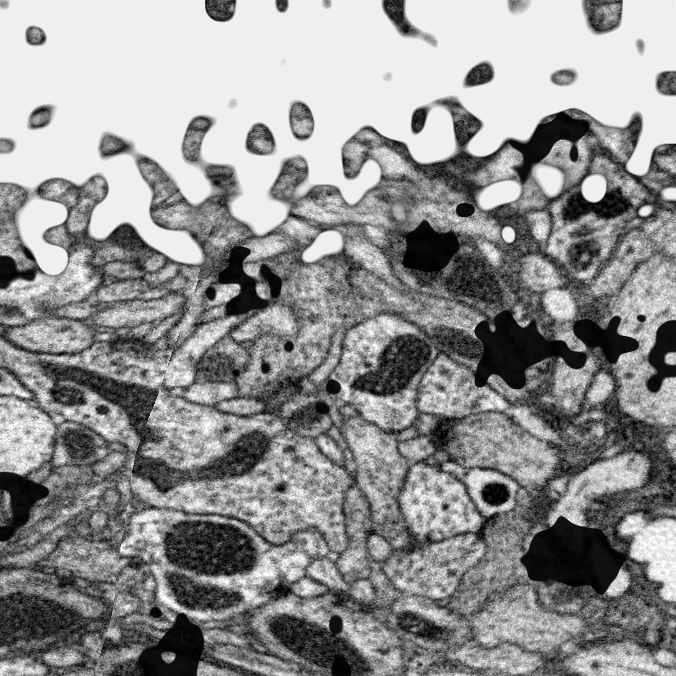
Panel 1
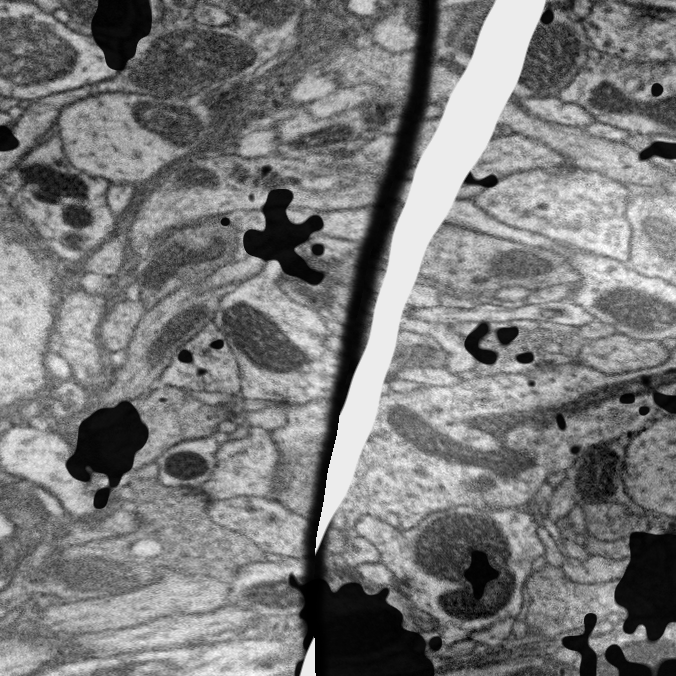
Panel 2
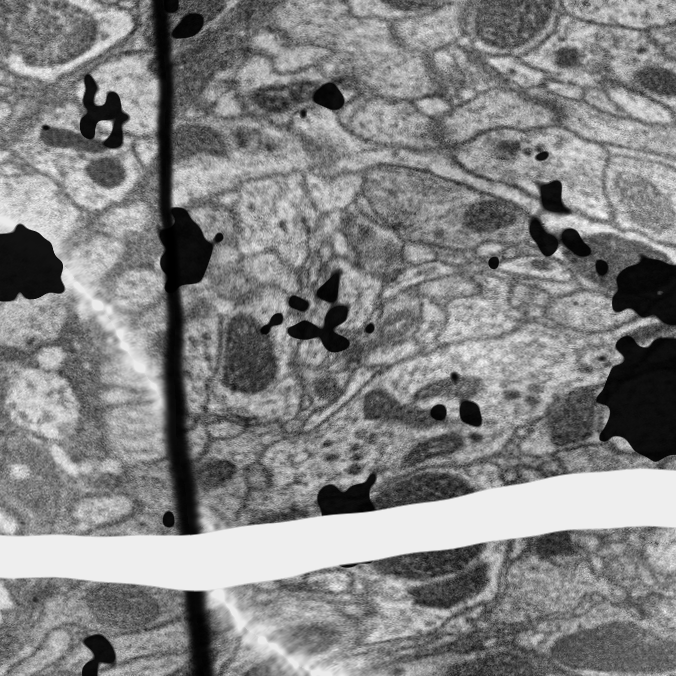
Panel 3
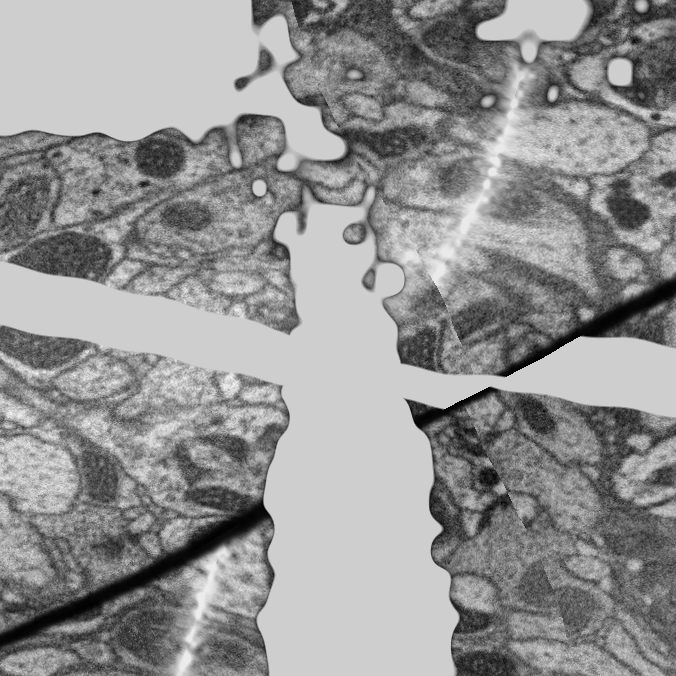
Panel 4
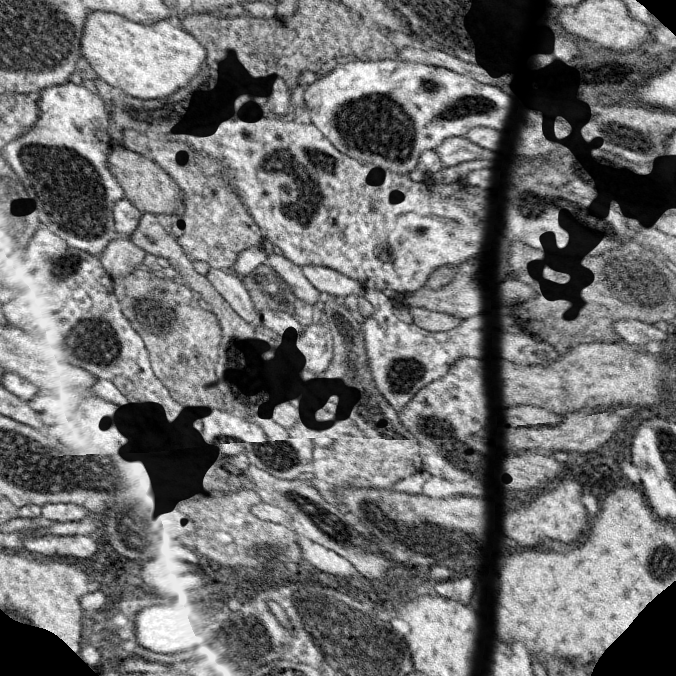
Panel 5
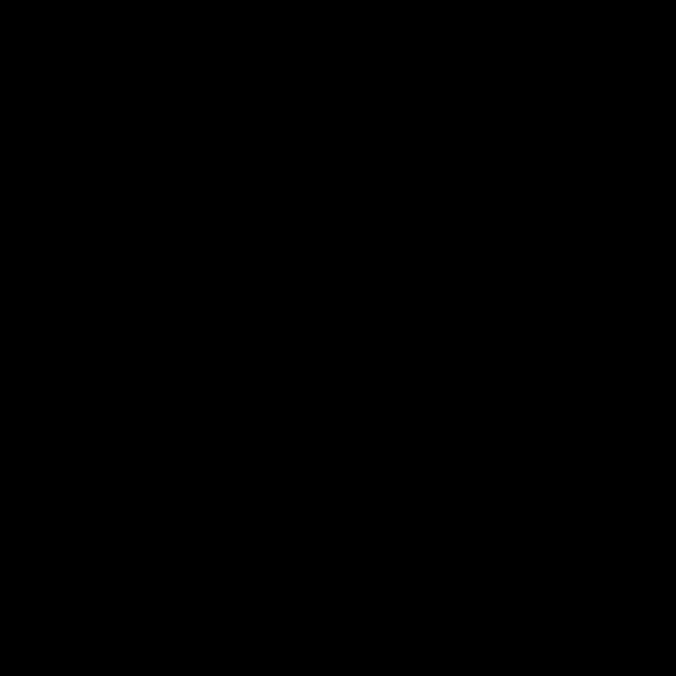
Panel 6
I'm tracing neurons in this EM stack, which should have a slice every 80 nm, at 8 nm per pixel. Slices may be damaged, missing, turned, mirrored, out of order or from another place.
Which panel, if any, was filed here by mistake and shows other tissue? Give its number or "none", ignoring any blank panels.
none

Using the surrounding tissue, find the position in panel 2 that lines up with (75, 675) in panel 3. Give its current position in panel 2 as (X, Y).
(30, 642)

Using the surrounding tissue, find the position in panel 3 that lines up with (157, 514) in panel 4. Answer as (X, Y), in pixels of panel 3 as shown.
(497, 461)

